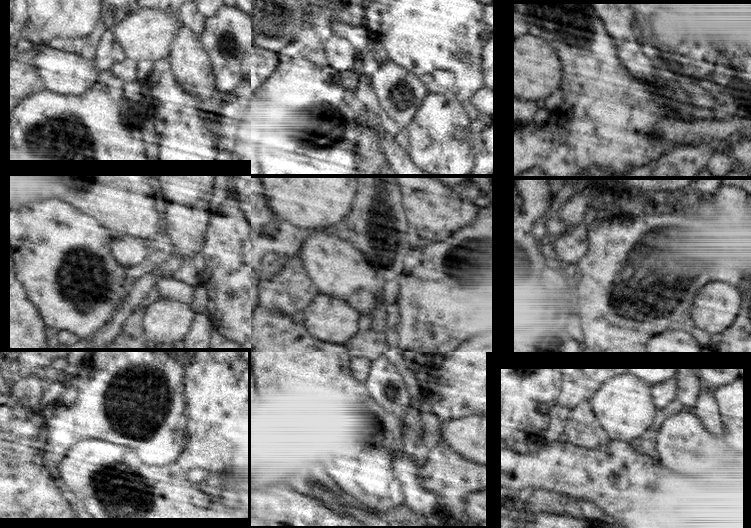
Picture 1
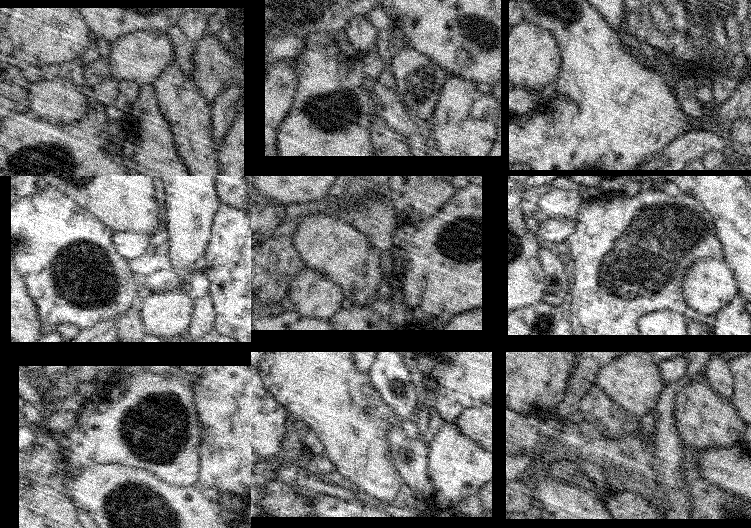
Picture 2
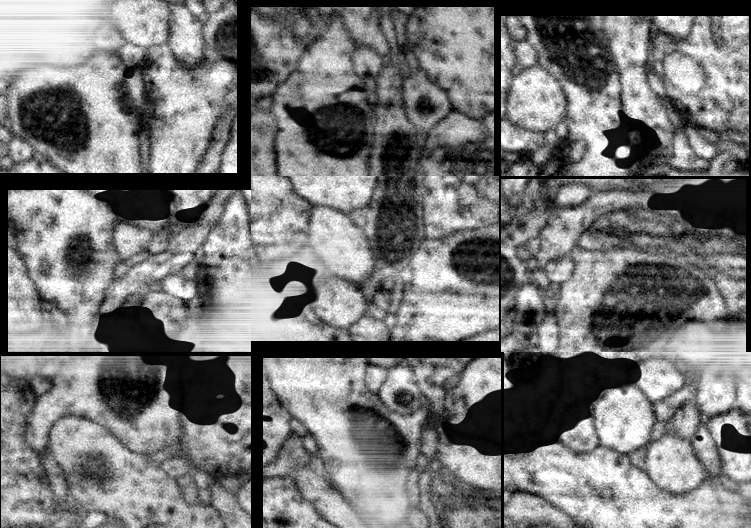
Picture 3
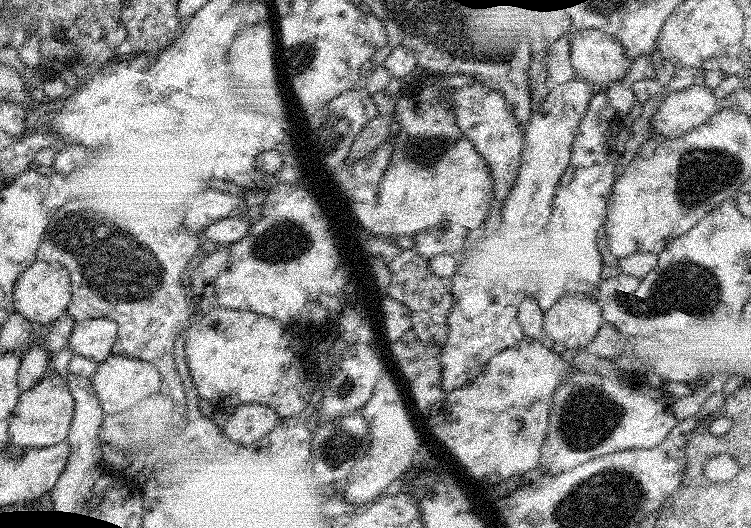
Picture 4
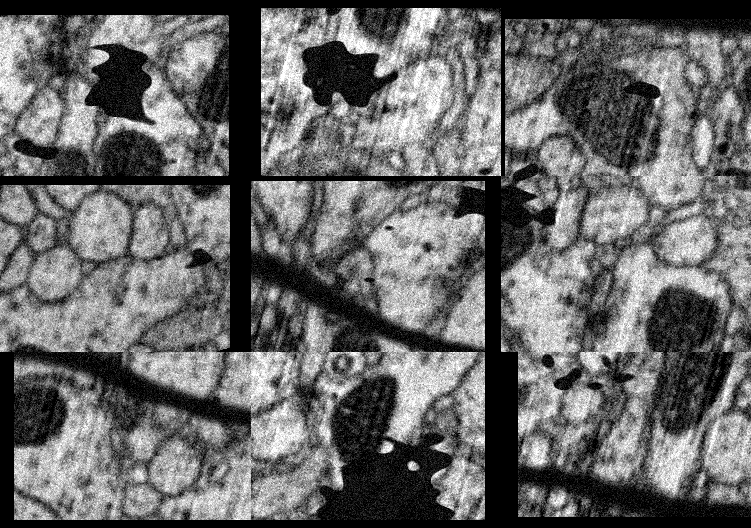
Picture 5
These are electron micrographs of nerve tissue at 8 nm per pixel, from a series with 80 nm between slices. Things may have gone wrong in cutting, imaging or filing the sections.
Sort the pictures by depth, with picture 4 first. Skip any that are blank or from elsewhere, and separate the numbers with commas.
4, 2, 1, 3, 5

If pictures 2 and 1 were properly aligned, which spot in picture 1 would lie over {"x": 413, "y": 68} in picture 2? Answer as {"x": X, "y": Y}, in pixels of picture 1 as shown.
{"x": 391, "y": 85}

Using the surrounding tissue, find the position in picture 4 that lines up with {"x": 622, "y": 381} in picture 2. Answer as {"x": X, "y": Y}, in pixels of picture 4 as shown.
{"x": 128, "y": 380}

